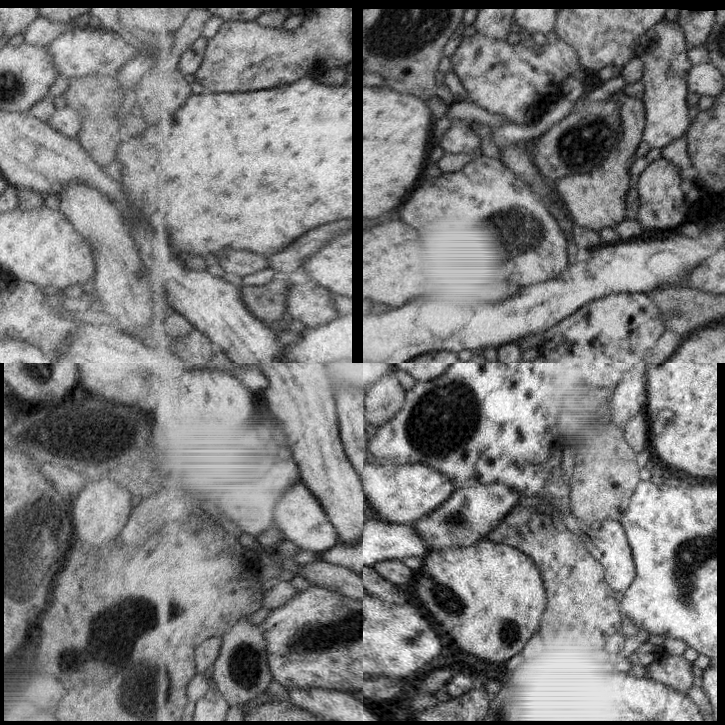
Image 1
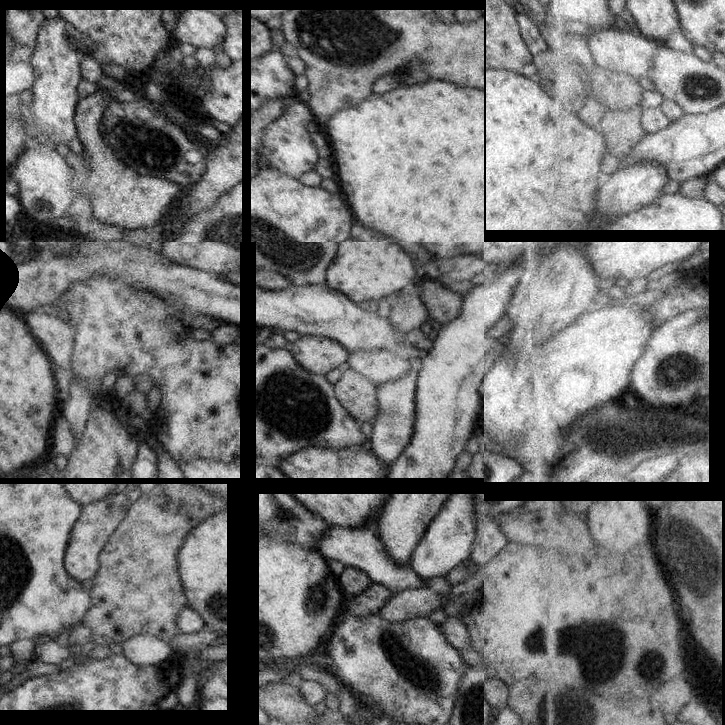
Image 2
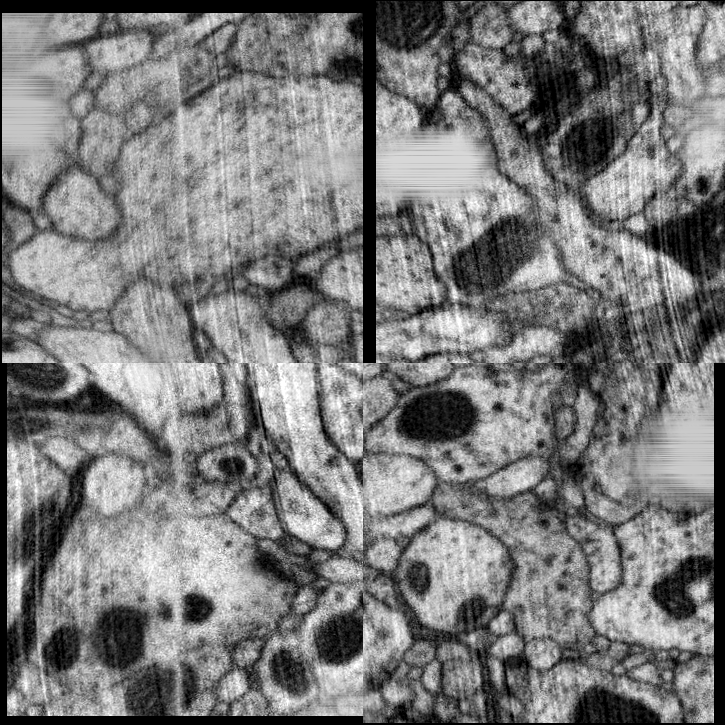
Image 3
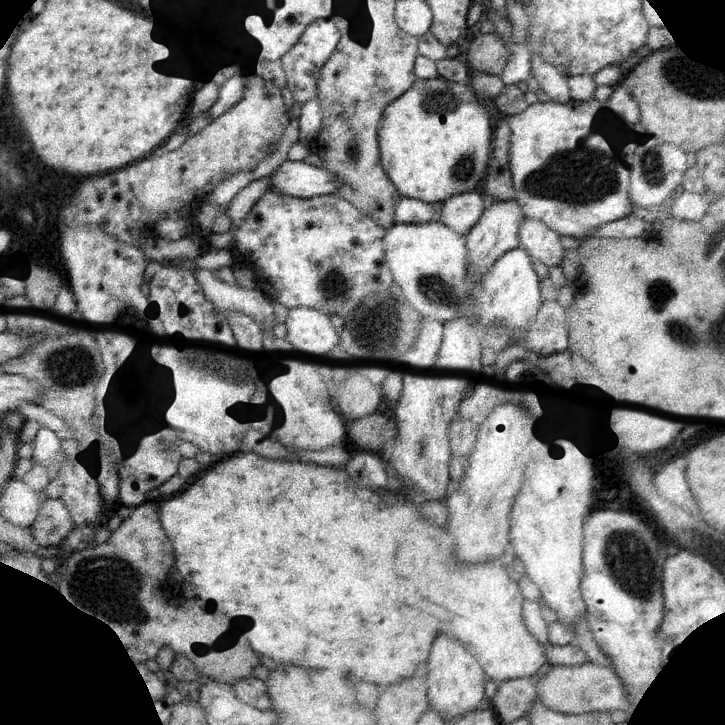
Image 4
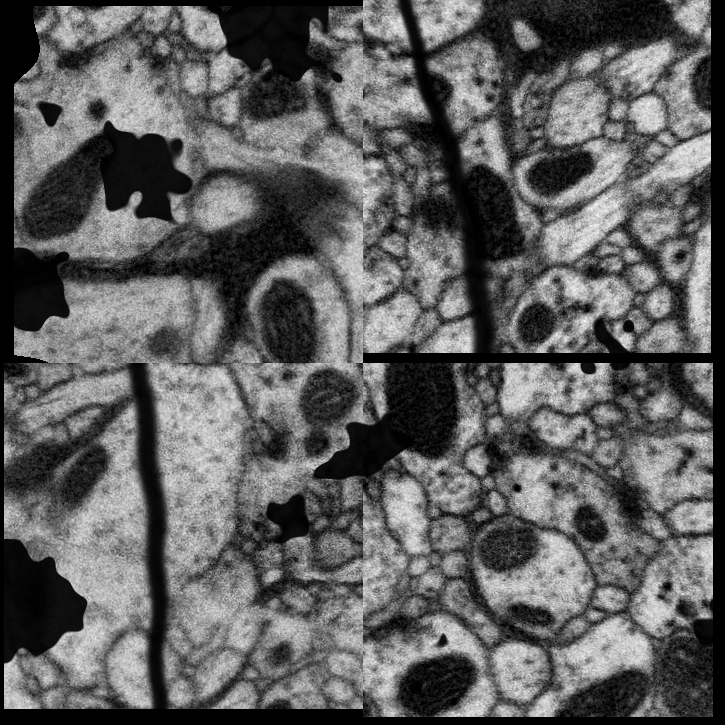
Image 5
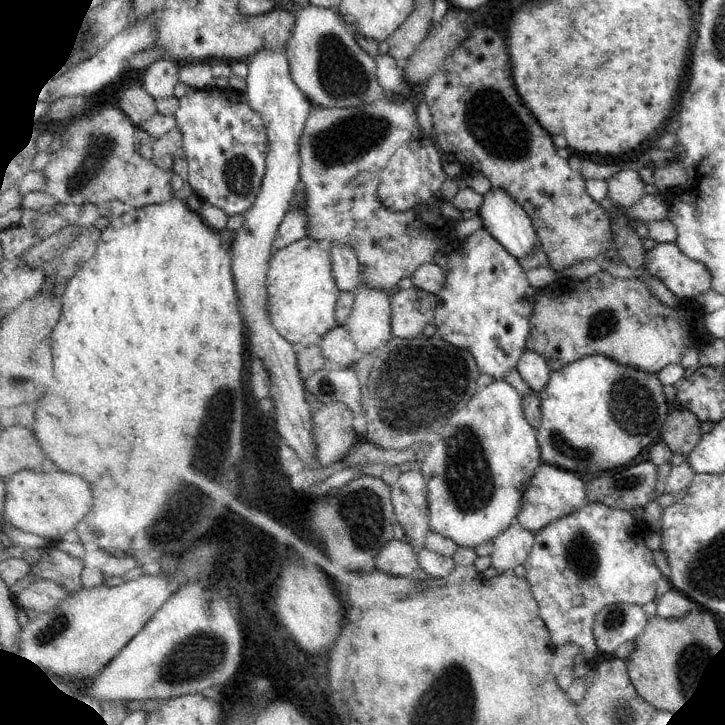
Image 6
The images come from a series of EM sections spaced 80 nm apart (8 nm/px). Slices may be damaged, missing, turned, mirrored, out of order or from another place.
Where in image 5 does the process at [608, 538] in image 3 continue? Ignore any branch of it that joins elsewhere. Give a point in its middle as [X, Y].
[580, 431]

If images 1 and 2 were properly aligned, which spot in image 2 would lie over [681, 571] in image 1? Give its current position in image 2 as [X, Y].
[12, 565]

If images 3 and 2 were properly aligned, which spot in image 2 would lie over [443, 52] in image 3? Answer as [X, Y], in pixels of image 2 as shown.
[299, 67]

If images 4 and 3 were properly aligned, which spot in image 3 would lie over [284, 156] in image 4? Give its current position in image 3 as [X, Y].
[558, 475]

